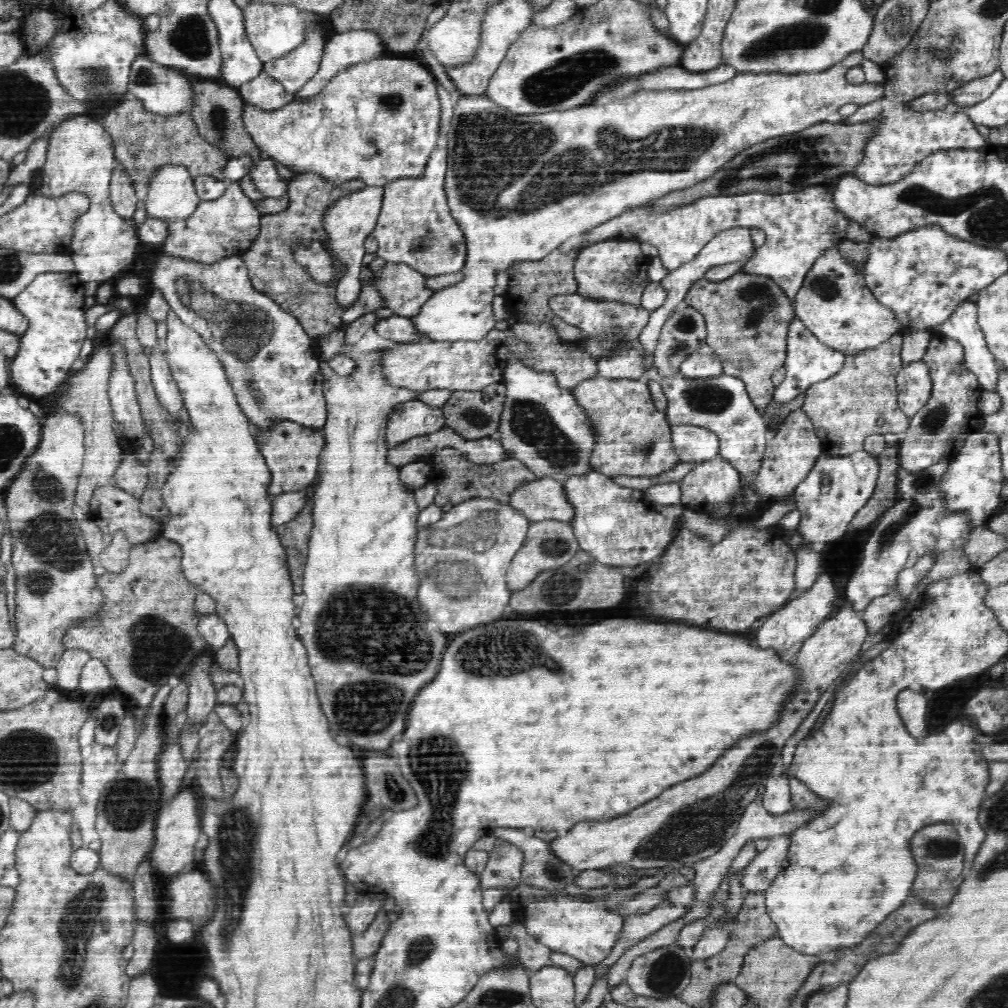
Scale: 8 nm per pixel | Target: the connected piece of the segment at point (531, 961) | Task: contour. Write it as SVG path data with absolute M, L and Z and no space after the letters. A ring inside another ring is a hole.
M513 922L510 925L511 935L516 937L519 944L517 952L520 965L525 970L537 971L546 966L552 966L550 954L553 950L548 946L540 944L527 932L527 929L520 922Z

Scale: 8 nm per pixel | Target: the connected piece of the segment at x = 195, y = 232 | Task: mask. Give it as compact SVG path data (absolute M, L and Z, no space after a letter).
M231 181L222 197L211 201L201 201L196 210L184 220L167 222L168 234L161 246L162 252L204 264L218 262L224 257L242 256L259 233L261 217L262 214L255 209L252 199L244 194L239 181Z

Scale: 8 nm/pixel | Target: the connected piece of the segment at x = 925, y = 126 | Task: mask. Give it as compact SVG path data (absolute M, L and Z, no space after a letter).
M883 98L881 111L876 119L880 119L880 126L876 128L876 134L872 132L868 136L865 157L854 171L856 176L870 185L887 185L903 179L922 158L938 150L978 150L986 143L976 129L976 123L966 113L951 108L918 111L903 103L894 103Z

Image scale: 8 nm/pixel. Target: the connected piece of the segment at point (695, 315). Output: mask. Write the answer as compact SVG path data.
M686 306L683 311L672 315L664 323L654 352L654 365L658 367L660 373L666 373L666 375L680 371L678 368L682 366L685 356L701 347L705 343L706 337L704 317L695 308Z

